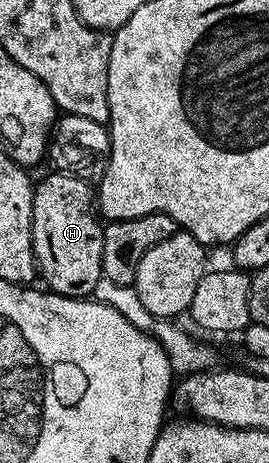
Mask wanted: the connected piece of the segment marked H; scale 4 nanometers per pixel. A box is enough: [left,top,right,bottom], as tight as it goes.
[31,170,104,298]

